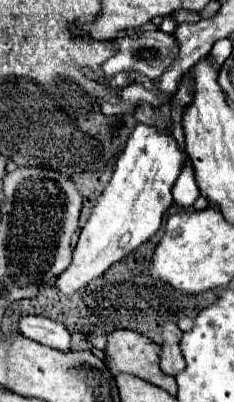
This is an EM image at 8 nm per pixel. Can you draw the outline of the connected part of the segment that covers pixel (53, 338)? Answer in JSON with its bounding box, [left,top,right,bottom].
[18,317,70,351]

